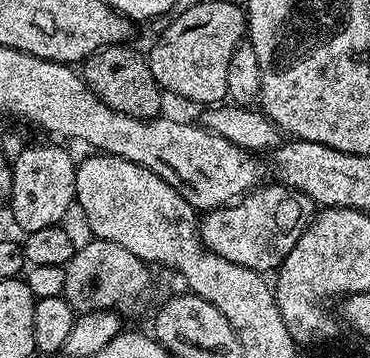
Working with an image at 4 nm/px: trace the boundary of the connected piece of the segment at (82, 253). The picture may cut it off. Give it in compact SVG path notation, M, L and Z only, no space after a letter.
M92 238L76 250L75 256L63 268L65 285L63 298L76 313L120 309L139 299L151 287L152 268L142 259L133 257L129 249L121 249L113 241Z

